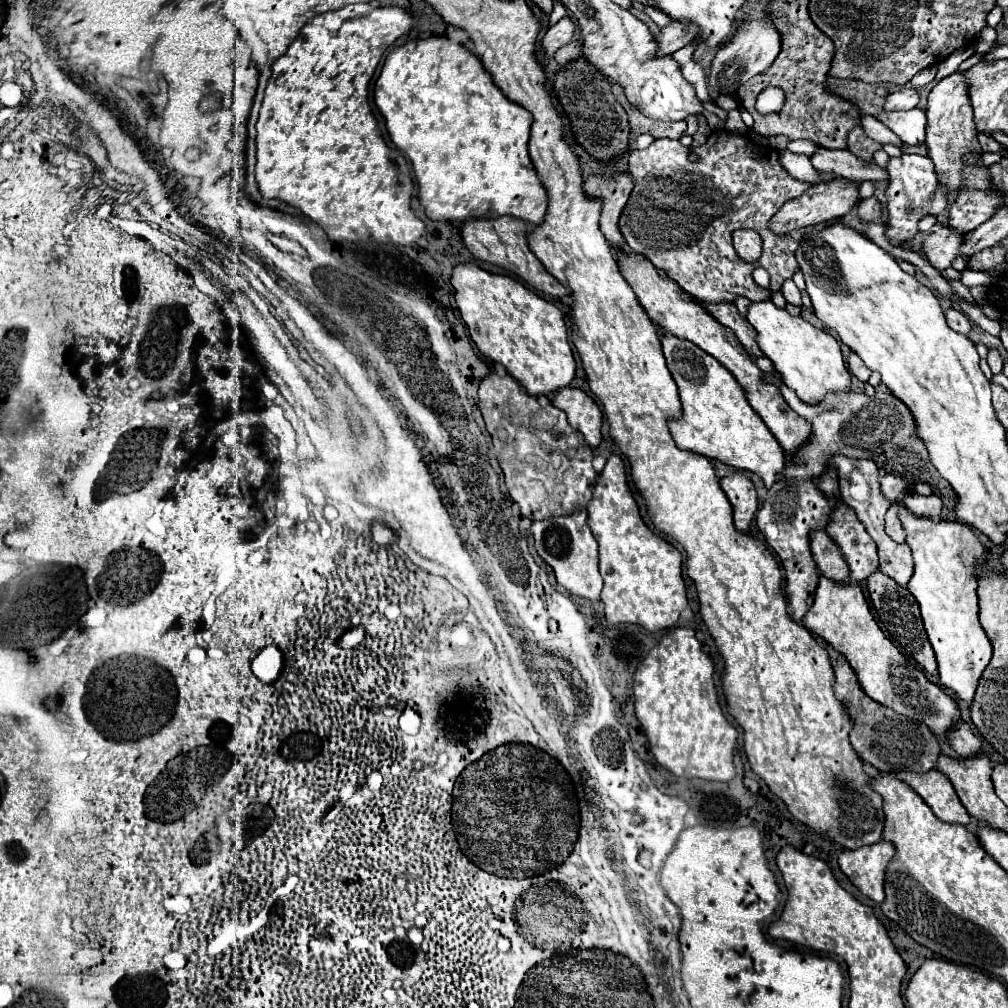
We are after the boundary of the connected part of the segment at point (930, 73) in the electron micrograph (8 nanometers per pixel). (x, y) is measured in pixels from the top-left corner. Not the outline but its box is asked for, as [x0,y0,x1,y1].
[911,67,935,87]

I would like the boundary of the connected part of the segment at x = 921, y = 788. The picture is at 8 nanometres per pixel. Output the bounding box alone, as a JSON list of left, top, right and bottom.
[897,769,971,825]

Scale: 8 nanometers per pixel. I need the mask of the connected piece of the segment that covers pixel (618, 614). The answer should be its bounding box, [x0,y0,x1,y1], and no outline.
[587,455,687,633]

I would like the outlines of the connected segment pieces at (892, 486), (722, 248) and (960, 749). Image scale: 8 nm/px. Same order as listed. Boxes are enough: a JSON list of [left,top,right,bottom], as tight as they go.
[[880,473,907,501],[619,131,809,301],[949,721,981,759]]

